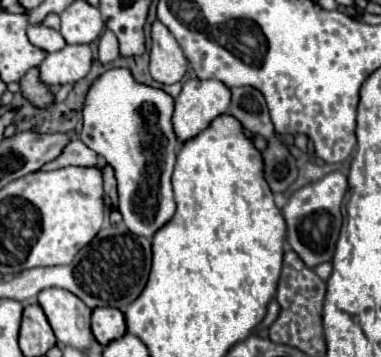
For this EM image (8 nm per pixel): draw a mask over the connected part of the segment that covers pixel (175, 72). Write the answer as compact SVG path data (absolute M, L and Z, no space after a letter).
M162 22L152 24L152 48L150 48L150 76L160 84L174 84L184 78L188 60L176 38Z

